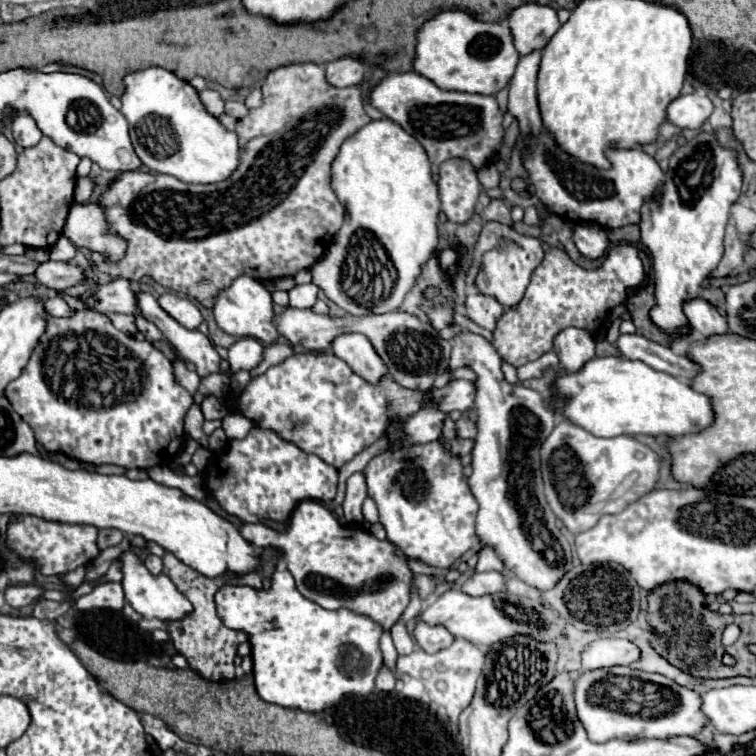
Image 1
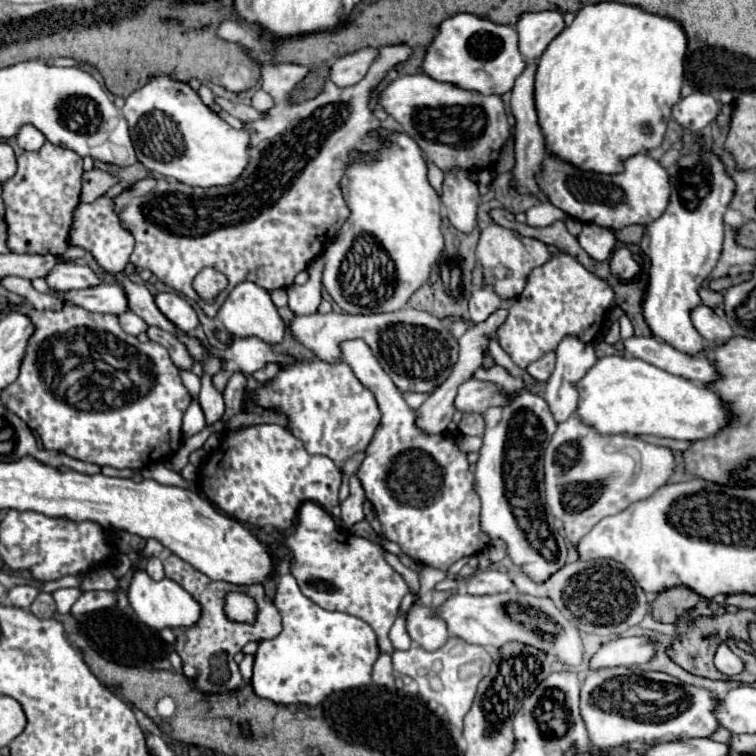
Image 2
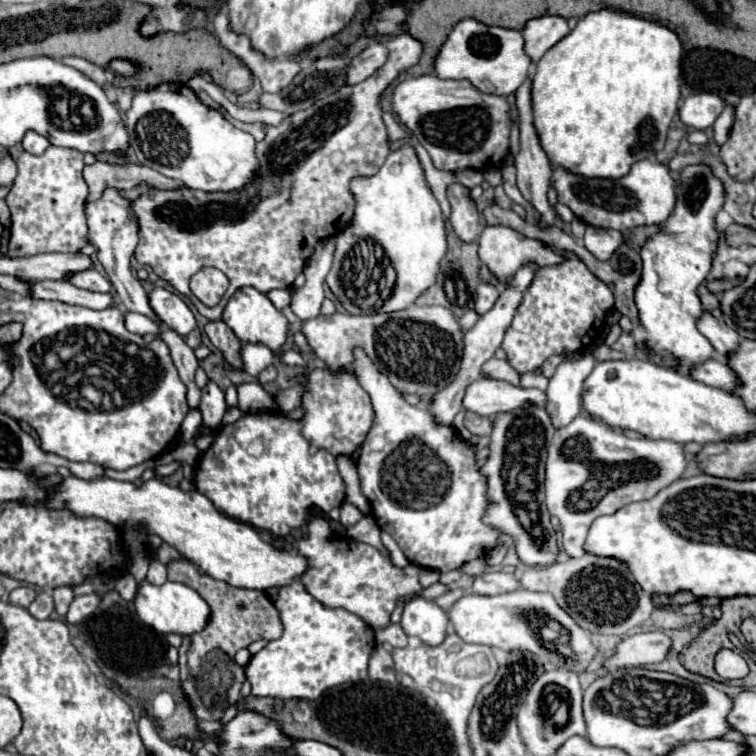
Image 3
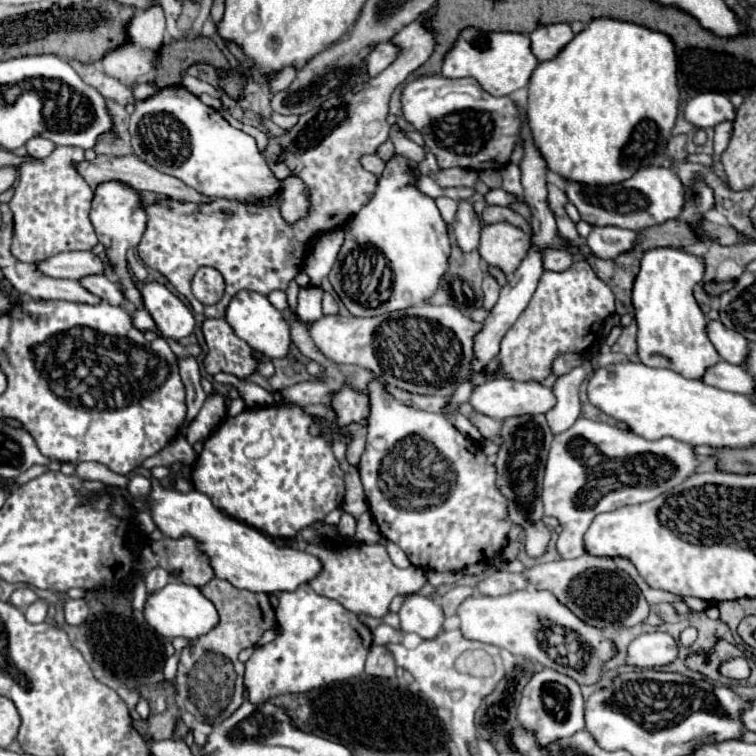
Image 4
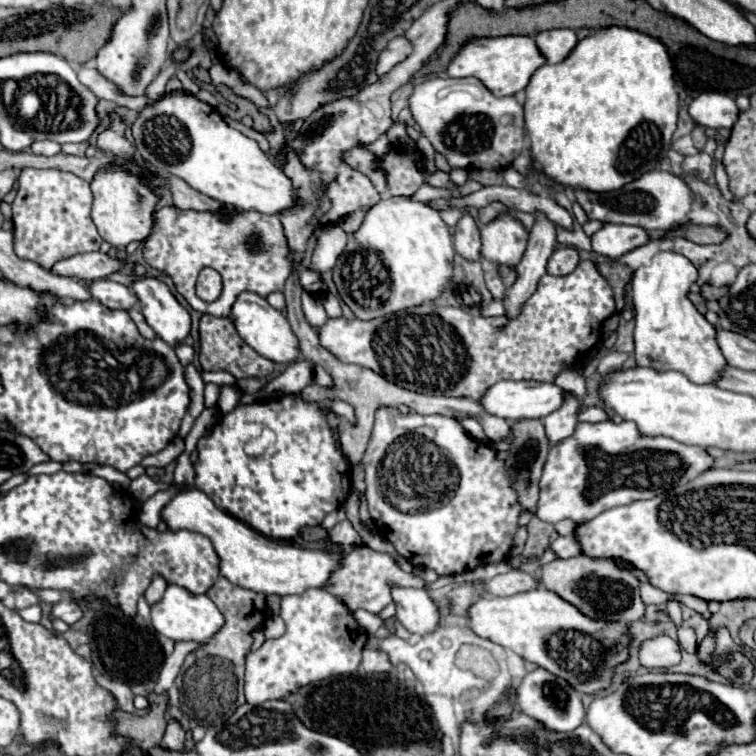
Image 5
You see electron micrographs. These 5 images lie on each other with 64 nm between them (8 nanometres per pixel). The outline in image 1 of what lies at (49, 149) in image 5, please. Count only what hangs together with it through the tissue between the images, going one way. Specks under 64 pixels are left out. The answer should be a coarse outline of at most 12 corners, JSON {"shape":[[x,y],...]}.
{"shape":[[28,114],[12,120],[14,142],[22,148],[36,146],[40,128]]}

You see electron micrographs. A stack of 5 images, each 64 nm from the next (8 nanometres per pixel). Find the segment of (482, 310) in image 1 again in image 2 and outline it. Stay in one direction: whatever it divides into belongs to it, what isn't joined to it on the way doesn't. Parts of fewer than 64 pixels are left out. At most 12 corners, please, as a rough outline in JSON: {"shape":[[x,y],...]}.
{"shape":[[480,288],[468,300],[474,322],[488,320],[504,304],[490,288]]}

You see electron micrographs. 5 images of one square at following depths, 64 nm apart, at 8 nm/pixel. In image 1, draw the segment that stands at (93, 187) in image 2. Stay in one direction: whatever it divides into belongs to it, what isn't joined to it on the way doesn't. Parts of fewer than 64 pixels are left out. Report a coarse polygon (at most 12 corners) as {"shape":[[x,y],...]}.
{"shape":[[80,178],[80,192],[74,192],[76,202],[88,200],[92,180]]}

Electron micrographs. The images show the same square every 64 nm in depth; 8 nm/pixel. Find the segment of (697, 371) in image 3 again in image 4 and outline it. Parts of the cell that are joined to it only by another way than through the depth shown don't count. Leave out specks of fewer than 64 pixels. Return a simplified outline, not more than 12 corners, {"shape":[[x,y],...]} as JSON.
{"shape":[[716,362],[702,382],[752,394],[754,380],[740,366]]}

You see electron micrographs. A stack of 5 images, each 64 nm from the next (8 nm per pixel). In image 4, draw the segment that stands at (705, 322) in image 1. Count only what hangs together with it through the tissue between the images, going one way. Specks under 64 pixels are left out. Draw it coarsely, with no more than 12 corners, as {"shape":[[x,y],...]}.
{"shape":[[708,320],[706,332],[722,360],[744,362],[748,340]]}

